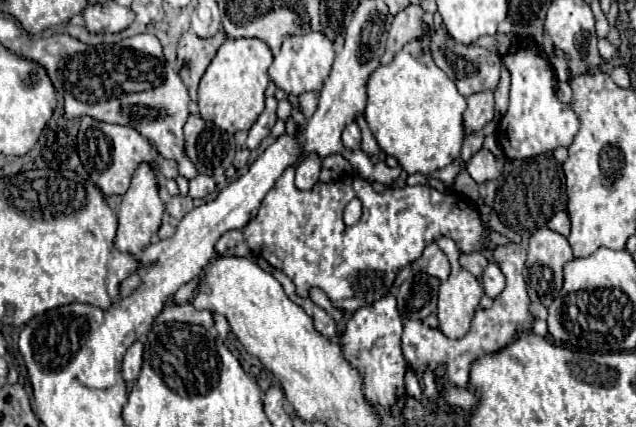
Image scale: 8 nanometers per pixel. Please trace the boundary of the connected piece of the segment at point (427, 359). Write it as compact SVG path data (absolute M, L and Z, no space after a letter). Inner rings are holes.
M509 245L509 247L497 247L493 251L503 275L505 275L505 289L499 297L493 299L493 307L487 311L477 309L471 329L465 337L461 339L447 339L439 329L427 327L423 321L411 321L405 319L403 321L403 357L409 363L411 369L415 369L417 373L423 373L425 367L431 367L435 371L437 365L445 363L449 367L449 379L453 385L457 387L467 387L469 383L469 367L471 363L479 357L479 355L487 355L487 353L495 353L501 347L509 345L515 339L515 329L517 327L531 327L533 325L533 317L529 313L529 295L527 295L527 283L523 277L523 267L525 267L525 257L527 251L523 245Z

